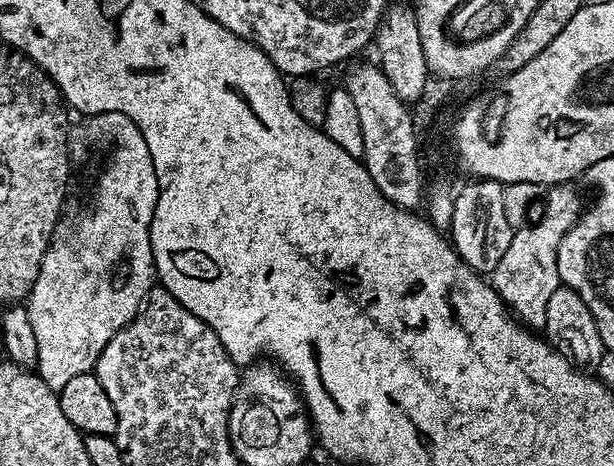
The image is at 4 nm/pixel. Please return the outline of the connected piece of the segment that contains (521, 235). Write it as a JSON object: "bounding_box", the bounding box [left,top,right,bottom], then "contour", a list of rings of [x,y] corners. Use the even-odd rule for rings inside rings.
{"bounding_box":[492,182,580,328],"contour":[[[573,182],[555,183],[544,195],[542,214],[525,227],[517,228],[512,245],[500,257],[500,265],[492,273],[492,286],[503,303],[510,308],[519,323],[531,328],[545,328],[544,313],[548,313],[548,301],[560,286],[558,278],[558,250],[560,241],[580,218],[578,191]]]}

